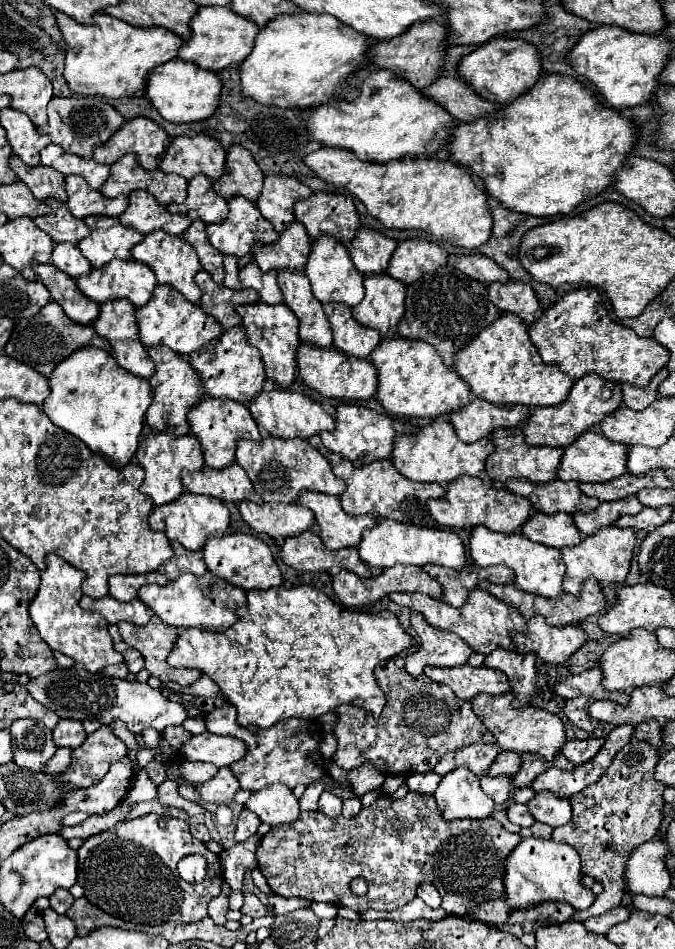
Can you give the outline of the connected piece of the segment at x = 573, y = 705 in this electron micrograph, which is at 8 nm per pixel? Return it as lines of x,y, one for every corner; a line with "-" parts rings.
578,696
574,700
566,700
566,706
564,706
564,712
568,716
568,720
572,724
576,724
578,728
586,730
586,732
594,732
596,726
588,714
588,706
590,706
590,698
586,696

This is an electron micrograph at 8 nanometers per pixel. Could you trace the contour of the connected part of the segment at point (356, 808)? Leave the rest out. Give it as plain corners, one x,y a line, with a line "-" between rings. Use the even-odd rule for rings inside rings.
350,798
350,800
344,800
344,808
342,808
342,816
344,818
354,818
358,812
362,810
362,804
360,804
360,798

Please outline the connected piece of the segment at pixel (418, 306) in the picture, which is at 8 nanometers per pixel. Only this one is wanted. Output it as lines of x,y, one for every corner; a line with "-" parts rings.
442,266
432,274
426,274
416,284
408,286
406,292
406,314
398,324
398,334
402,338
418,338
436,348
446,366
452,368
454,356
472,338
480,334
480,328
490,326
500,318
500,310
490,302
488,290
484,284
464,276
462,272

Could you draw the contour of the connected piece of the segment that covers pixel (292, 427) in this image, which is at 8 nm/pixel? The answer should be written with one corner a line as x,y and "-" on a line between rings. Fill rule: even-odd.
270,390
270,392
260,392
254,398
254,404
250,406
252,418
258,422
260,428
264,428
270,436
274,438
302,438
308,440
316,434
322,432
334,432
336,422
334,418
314,400
298,394
298,392
288,392
288,390

